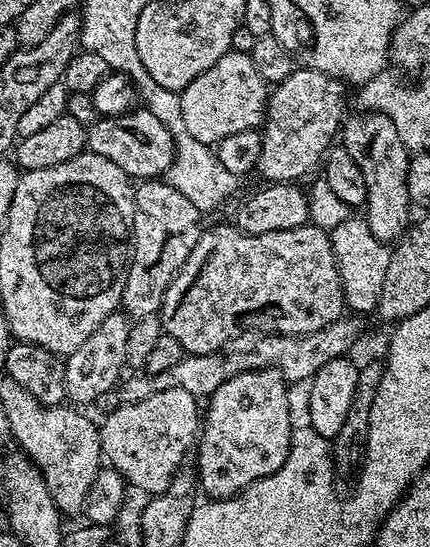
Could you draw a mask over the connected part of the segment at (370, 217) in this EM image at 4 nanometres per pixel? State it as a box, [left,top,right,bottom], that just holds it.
[340,112,412,243]

